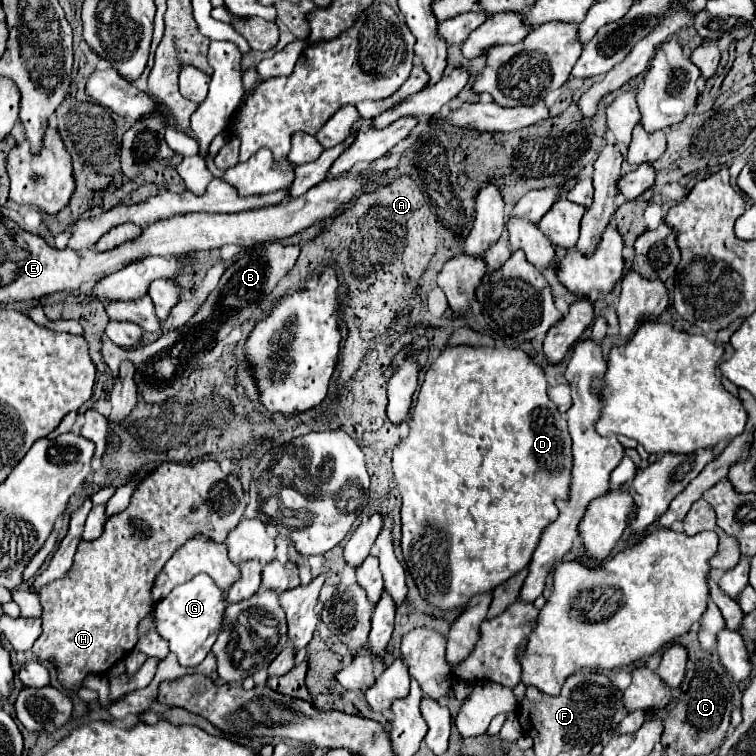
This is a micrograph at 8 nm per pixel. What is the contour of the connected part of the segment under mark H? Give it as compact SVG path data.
M202 460L196 464L164 462L152 476L148 476L134 492L130 506L108 518L100 538L92 542L80 542L74 554L74 564L62 580L46 584L38 590L42 604L44 632L32 646L38 660L50 660L56 664L56 678L66 690L78 690L88 674L106 674L118 660L122 660L138 642L138 624L150 614L150 590L156 574L166 560L194 534L206 534L216 542L224 542L226 534L238 526L246 508L246 492L236 474L224 474L214 460Z

